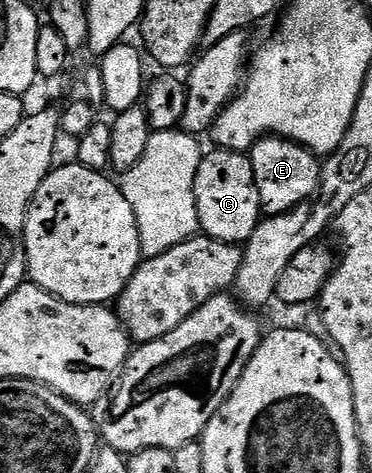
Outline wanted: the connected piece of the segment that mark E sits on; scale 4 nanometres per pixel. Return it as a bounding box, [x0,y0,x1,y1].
[249,137,321,216]

